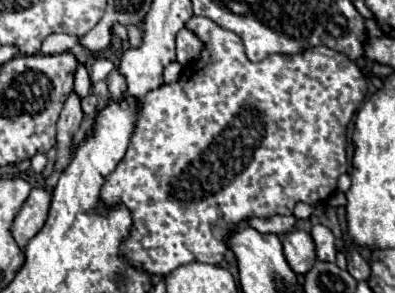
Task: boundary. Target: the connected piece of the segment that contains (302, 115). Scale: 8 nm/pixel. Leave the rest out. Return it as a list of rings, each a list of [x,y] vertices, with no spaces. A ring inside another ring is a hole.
[[[193,16],[187,22],[187,28],[193,30],[205,44],[207,48],[203,50],[203,56],[187,66],[187,70],[179,76],[175,84],[163,84],[153,92],[147,92],[145,100],[139,102],[139,118],[135,122],[135,130],[131,134],[131,142],[127,146],[127,152],[123,160],[117,164],[117,168],[105,178],[105,184],[101,188],[99,200],[113,208],[117,204],[123,204],[133,218],[133,232],[123,240],[121,244],[121,256],[129,260],[135,268],[141,268],[149,272],[149,276],[169,276],[175,268],[181,264],[189,262],[205,262],[205,264],[219,264],[227,252],[227,244],[223,242],[221,236],[227,238],[227,234],[237,226],[239,222],[247,220],[249,216],[277,216],[277,214],[293,214],[293,208],[297,202],[307,202],[307,204],[317,204],[325,202],[335,190],[337,190],[337,178],[339,174],[347,172],[347,128],[349,122],[357,110],[357,106],[363,102],[365,92],[367,92],[367,80],[361,74],[361,70],[341,52],[331,50],[327,46],[313,46],[305,48],[299,54],[271,54],[263,62],[253,64],[243,52],[243,42],[239,40],[237,34],[219,28],[215,22],[209,18],[199,18]]]

